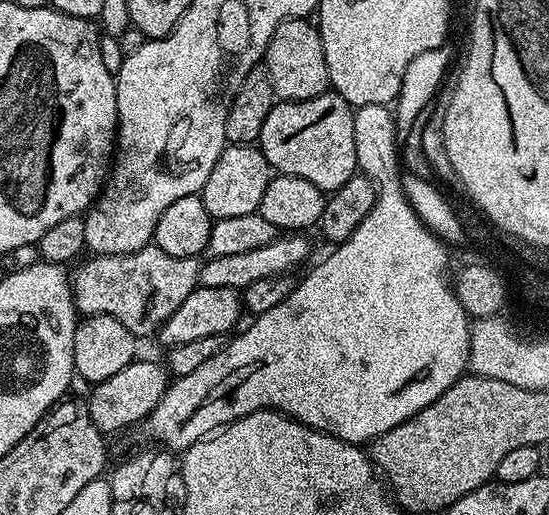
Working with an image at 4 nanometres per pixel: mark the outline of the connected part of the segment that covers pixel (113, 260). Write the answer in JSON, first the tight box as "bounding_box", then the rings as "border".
{"bounding_box":[71,246,202,338],"border":[[[155,246],[140,248],[131,254],[93,254],[88,258],[86,264],[76,265],[77,273],[74,271],[71,276],[74,308],[82,317],[115,318],[138,338],[160,330],[167,318],[187,302],[201,279],[202,261],[198,257],[175,258]]]}

